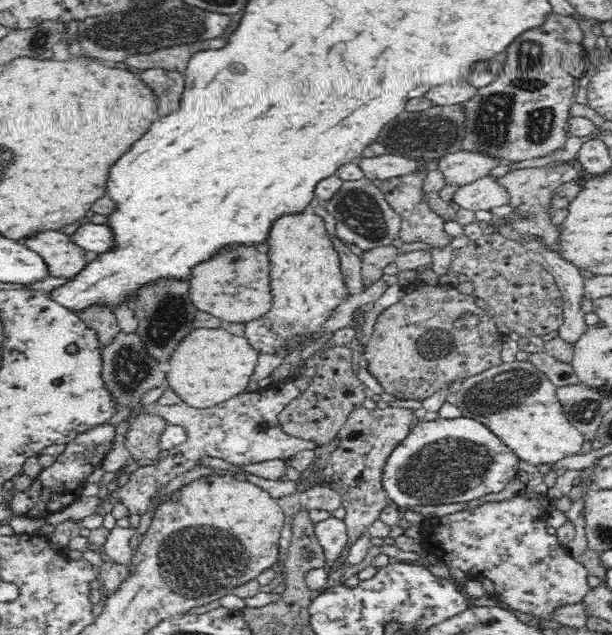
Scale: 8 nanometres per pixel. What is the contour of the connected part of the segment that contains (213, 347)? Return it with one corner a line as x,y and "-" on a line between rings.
225,326
199,328
189,334
170,356
170,370
166,374
166,380
169,388
177,391
187,404
195,408
207,408
245,393
257,368
259,353
247,338
231,334

